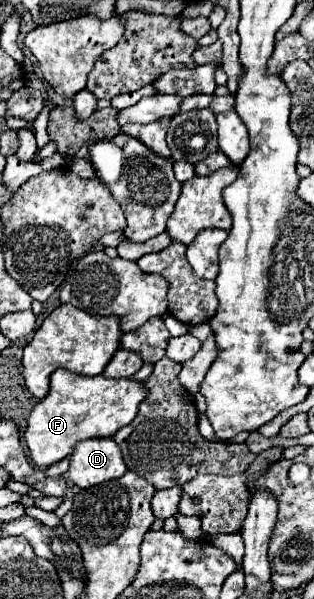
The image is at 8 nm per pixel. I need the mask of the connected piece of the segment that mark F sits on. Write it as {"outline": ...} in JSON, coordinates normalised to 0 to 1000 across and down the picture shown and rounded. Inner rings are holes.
{"outline":[[[213,616],[169,619],[156,656],[118,669],[86,703],[80,740],[92,746],[92,763],[118,780],[150,783],[207,766],[258,733],[360,730],[385,713],[430,699],[436,679],[455,666],[462,646],[430,633],[341,633],[328,626],[264,629],[232,626]]]}

